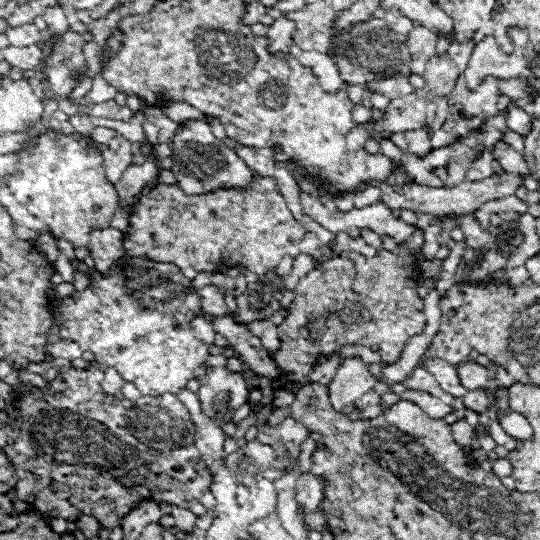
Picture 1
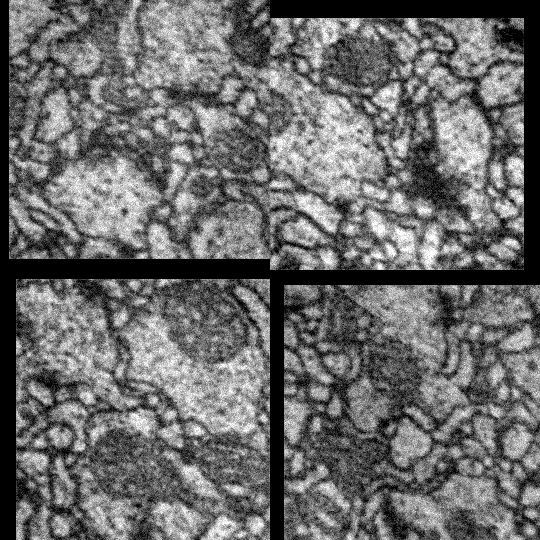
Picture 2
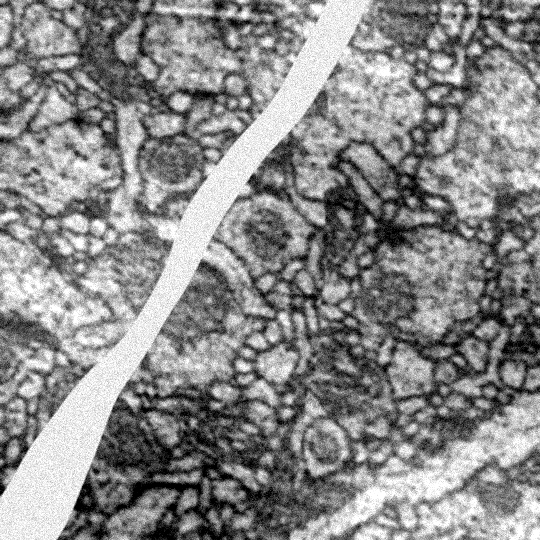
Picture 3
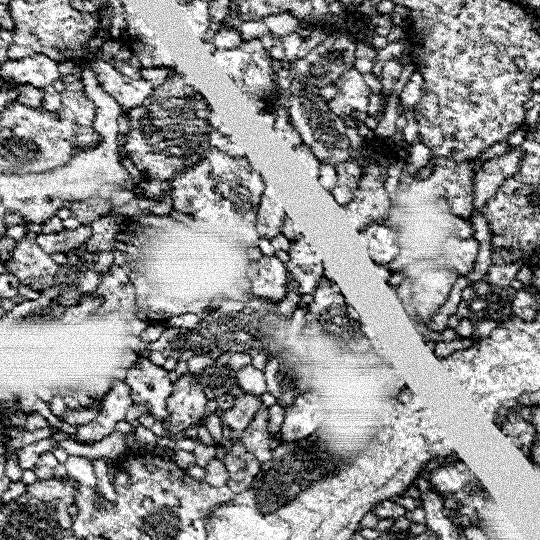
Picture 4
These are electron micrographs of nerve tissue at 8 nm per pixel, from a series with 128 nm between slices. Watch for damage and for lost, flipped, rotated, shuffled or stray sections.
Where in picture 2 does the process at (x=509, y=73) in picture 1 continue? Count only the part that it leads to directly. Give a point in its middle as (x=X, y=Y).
(x=506, y=84)

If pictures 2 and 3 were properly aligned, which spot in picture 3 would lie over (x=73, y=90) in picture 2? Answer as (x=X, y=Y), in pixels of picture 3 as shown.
(x=39, y=68)

